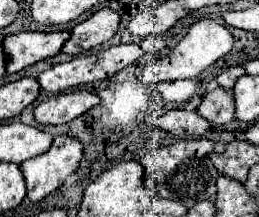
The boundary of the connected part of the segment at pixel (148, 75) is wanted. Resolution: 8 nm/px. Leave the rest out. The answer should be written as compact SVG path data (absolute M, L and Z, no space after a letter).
M200 19L194 25L190 25L188 33L178 41L178 45L162 59L152 59L144 65L142 69L142 77L144 83L162 83L162 81L174 81L174 79L194 79L198 77L206 67L210 67L212 63L216 63L220 57L224 57L230 49L232 49L232 33L212 21L212 19Z

